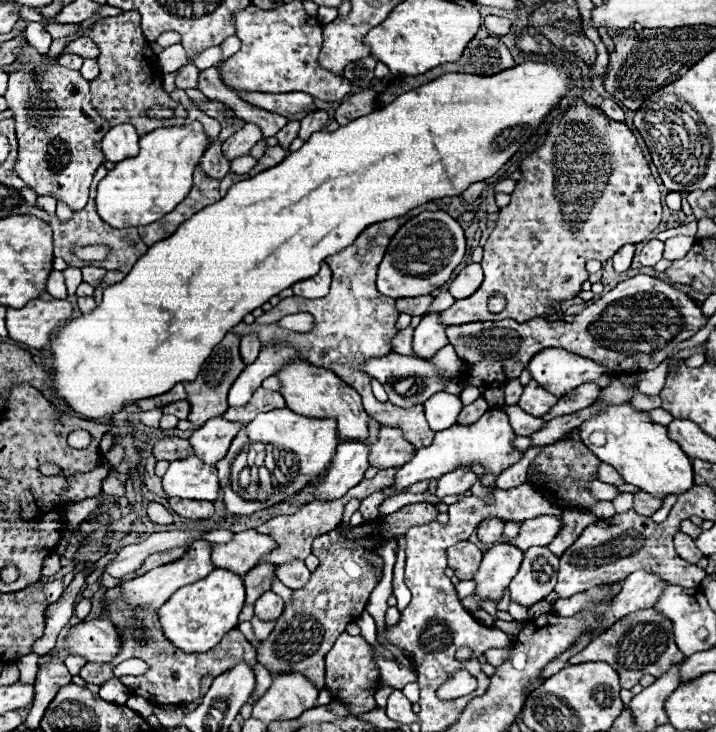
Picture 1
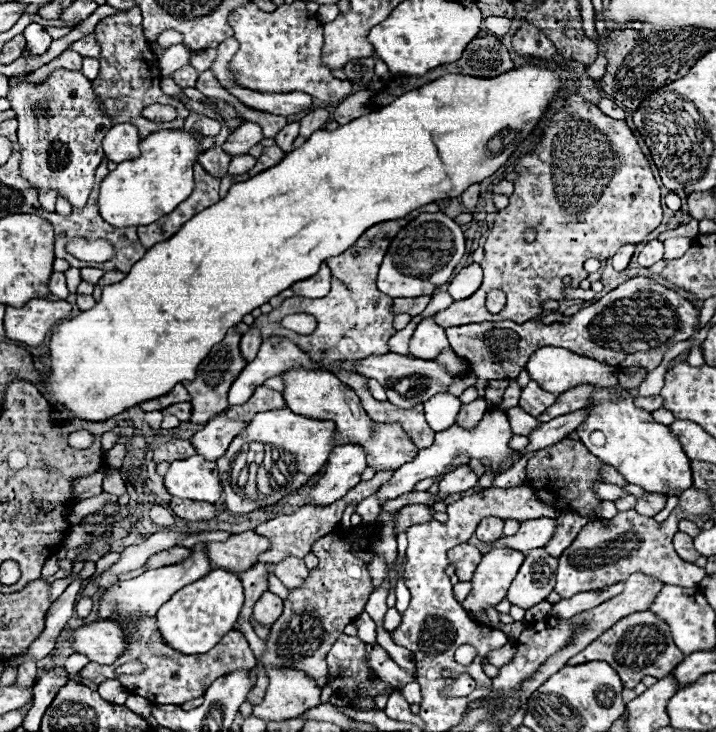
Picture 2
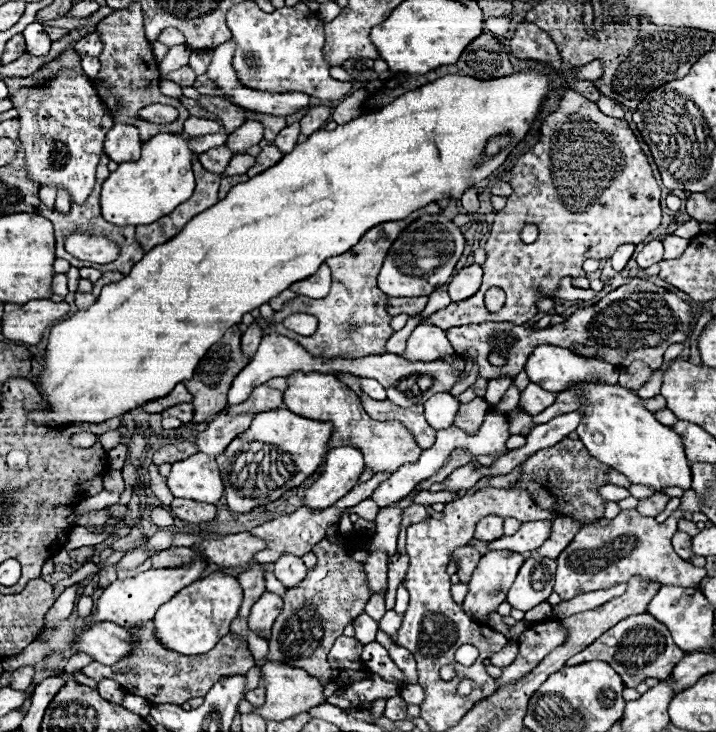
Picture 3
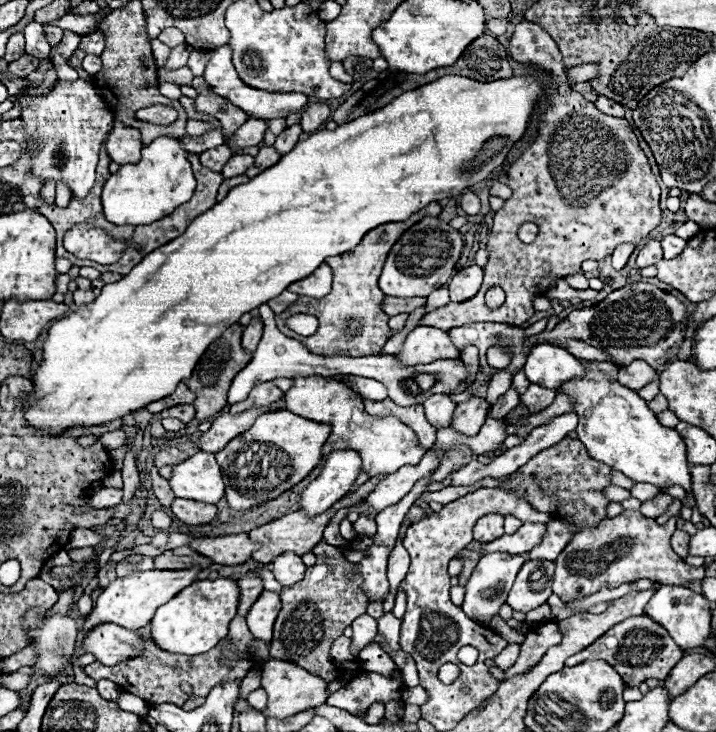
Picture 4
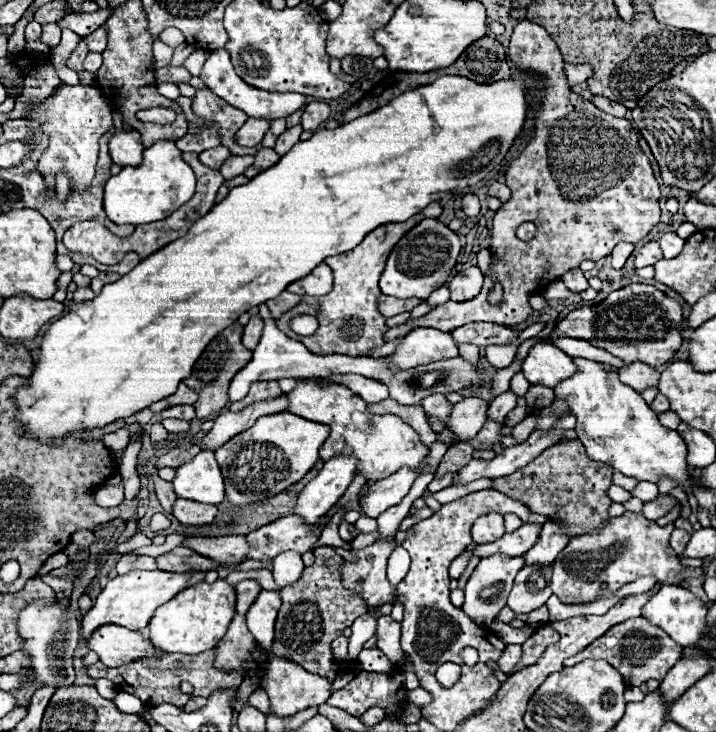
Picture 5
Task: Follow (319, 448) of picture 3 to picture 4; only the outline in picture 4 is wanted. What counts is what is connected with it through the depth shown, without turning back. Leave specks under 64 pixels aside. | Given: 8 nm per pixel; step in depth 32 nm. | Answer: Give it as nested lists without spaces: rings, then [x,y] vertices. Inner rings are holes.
[[[276,410],[276,412],[260,414],[256,418],[256,422],[252,424],[250,430],[242,432],[238,438],[234,438],[232,442],[228,442],[224,450],[220,450],[216,454],[216,460],[220,464],[220,470],[222,470],[222,476],[224,476],[224,482],[226,482],[226,500],[230,504],[230,508],[232,510],[248,510],[250,506],[256,506],[258,500],[252,500],[250,496],[264,498],[264,502],[270,500],[270,498],[264,496],[264,492],[270,486],[268,480],[266,480],[266,478],[270,478],[270,468],[278,468],[278,478],[272,478],[272,498],[276,498],[278,494],[282,494],[282,490],[290,490],[290,486],[296,486],[298,482],[302,482],[318,466],[318,462],[322,460],[322,446],[326,444],[330,432],[332,432],[332,426],[330,424],[320,424],[320,422],[314,422],[314,420],[296,416],[296,414],[288,412],[288,410]],[[256,440],[262,442],[264,456],[262,456],[262,462],[258,464],[256,476],[252,476],[252,494],[242,494],[240,490],[234,488],[234,480],[232,480],[234,470],[232,470],[232,466],[234,466],[236,456],[242,452],[242,448],[246,444],[250,444],[250,442],[256,442]],[[276,446],[288,456],[290,462],[280,462],[278,464],[278,448]]]

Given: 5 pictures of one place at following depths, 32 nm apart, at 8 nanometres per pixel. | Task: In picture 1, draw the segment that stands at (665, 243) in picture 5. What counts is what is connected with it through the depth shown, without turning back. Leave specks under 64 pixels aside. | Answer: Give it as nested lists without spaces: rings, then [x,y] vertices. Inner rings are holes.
[[[676,236],[676,238],[668,238],[666,242],[666,250],[664,250],[664,258],[666,260],[678,260],[678,258],[684,258],[686,254],[688,254],[688,250],[694,246],[696,243],[696,238],[695,237],[690,237],[690,236]],[[684,238],[686,238],[686,246],[684,246]],[[668,254],[668,256],[666,256]]]

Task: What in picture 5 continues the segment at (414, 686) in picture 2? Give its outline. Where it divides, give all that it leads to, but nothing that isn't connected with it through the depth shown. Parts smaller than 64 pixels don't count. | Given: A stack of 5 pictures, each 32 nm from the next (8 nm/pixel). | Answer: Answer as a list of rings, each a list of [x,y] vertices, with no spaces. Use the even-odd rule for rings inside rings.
[[[416,688],[416,690],[410,690],[410,692],[406,692],[406,702],[410,702],[410,704],[416,704],[416,706],[424,706],[424,704],[428,704],[430,700],[432,700],[432,696],[430,696],[430,692],[426,692],[424,688]]]

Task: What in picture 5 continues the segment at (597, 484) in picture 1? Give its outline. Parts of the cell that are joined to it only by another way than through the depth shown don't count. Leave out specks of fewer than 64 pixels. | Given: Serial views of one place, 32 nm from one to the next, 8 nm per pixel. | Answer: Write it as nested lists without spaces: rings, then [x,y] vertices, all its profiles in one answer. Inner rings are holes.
[[[612,484],[612,486],[608,488],[608,498],[610,498],[612,502],[620,502],[620,504],[622,504],[622,502],[630,500],[632,494],[630,494],[628,490],[622,490],[620,486],[614,486],[614,484]]]

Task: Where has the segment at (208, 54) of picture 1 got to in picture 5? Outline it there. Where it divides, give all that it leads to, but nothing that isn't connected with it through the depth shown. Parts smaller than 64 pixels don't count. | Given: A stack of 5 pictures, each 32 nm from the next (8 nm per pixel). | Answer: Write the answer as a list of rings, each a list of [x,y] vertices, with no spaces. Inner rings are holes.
[[[198,50],[198,52],[192,52],[192,54],[188,56],[188,60],[184,62],[184,66],[192,72],[192,76],[200,76],[206,56],[208,56],[208,52],[200,52],[200,50]]]

